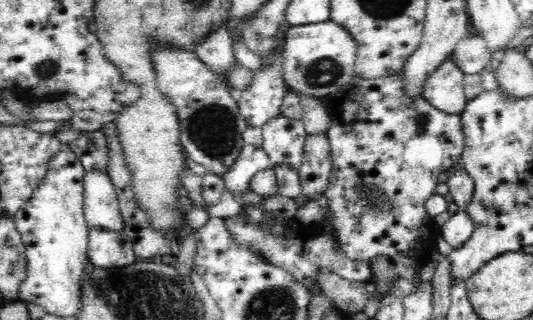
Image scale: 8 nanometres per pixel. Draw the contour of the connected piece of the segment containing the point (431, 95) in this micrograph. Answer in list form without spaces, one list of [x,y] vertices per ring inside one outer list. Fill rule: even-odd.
[[[450,57],[430,73],[423,95],[436,109],[461,115],[467,104],[464,76],[465,73],[456,67]]]

